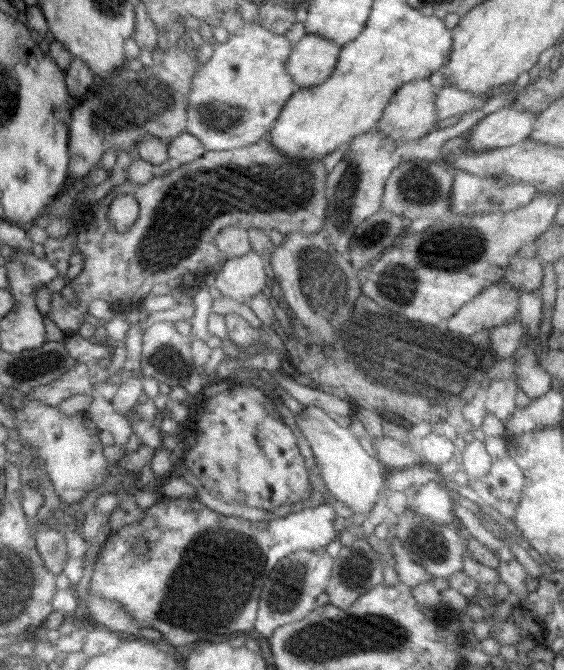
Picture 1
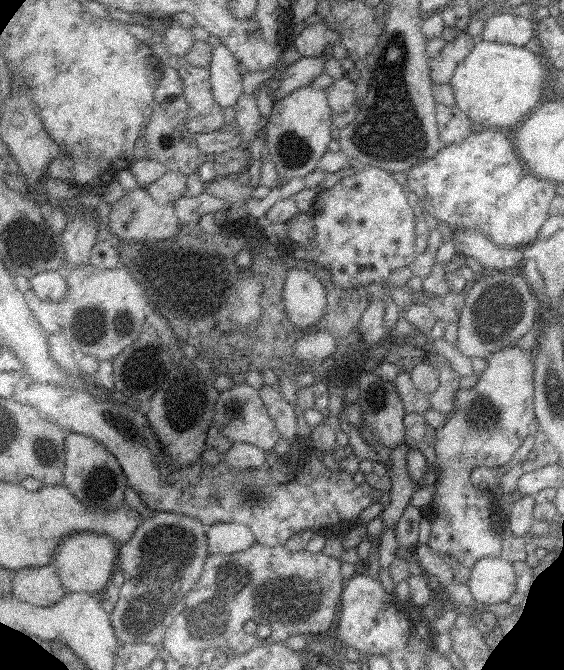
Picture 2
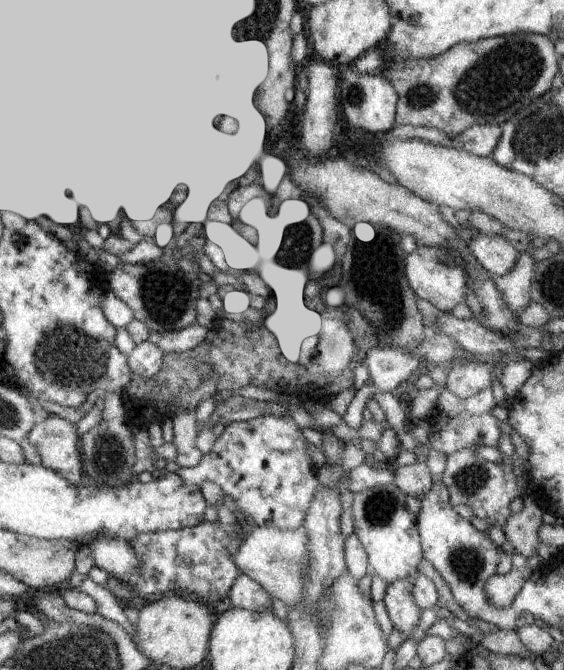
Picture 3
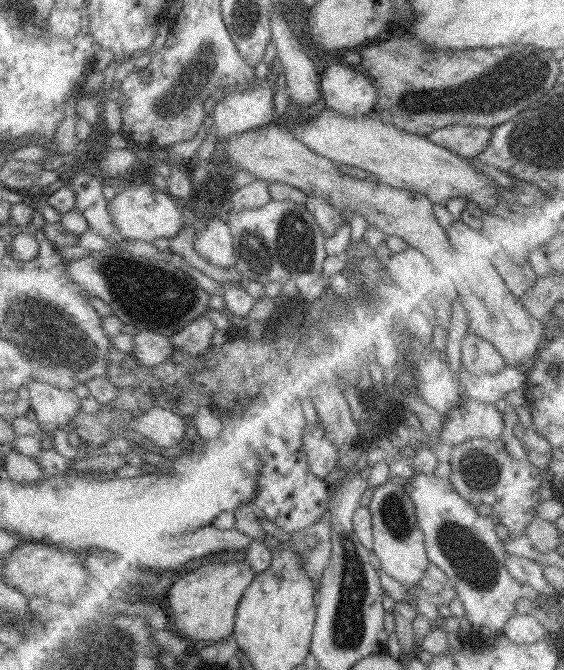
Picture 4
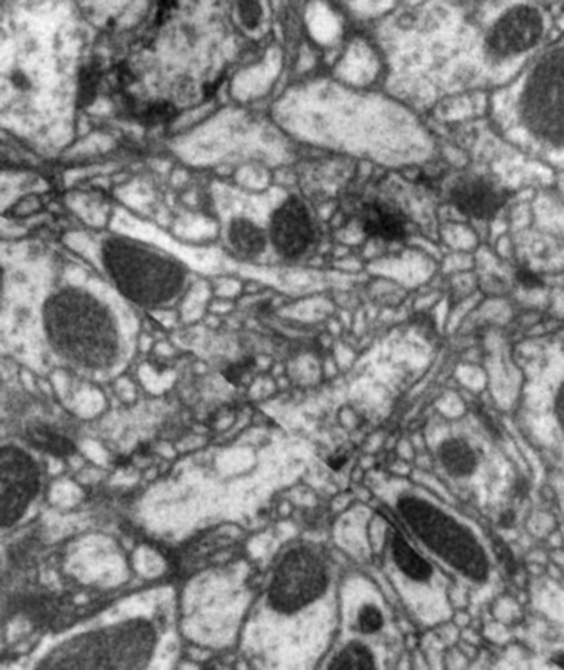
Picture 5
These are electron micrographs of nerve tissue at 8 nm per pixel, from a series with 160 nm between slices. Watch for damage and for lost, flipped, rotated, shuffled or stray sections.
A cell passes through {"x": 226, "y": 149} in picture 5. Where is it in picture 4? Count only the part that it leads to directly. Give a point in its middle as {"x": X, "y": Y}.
{"x": 274, "y": 153}

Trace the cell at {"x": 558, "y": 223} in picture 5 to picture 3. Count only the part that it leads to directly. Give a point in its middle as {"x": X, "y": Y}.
{"x": 516, "y": 288}

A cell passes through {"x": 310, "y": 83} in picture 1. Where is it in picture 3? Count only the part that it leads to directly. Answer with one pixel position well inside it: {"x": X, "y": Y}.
{"x": 344, "y": 29}

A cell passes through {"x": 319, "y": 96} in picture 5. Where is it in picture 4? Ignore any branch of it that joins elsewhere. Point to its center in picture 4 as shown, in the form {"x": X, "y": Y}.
{"x": 405, "y": 162}

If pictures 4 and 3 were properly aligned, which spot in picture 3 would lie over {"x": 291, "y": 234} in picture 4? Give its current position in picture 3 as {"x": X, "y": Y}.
{"x": 295, "y": 235}

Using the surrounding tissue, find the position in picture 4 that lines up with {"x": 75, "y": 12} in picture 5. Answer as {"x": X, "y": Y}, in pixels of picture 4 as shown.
{"x": 89, "y": 20}

